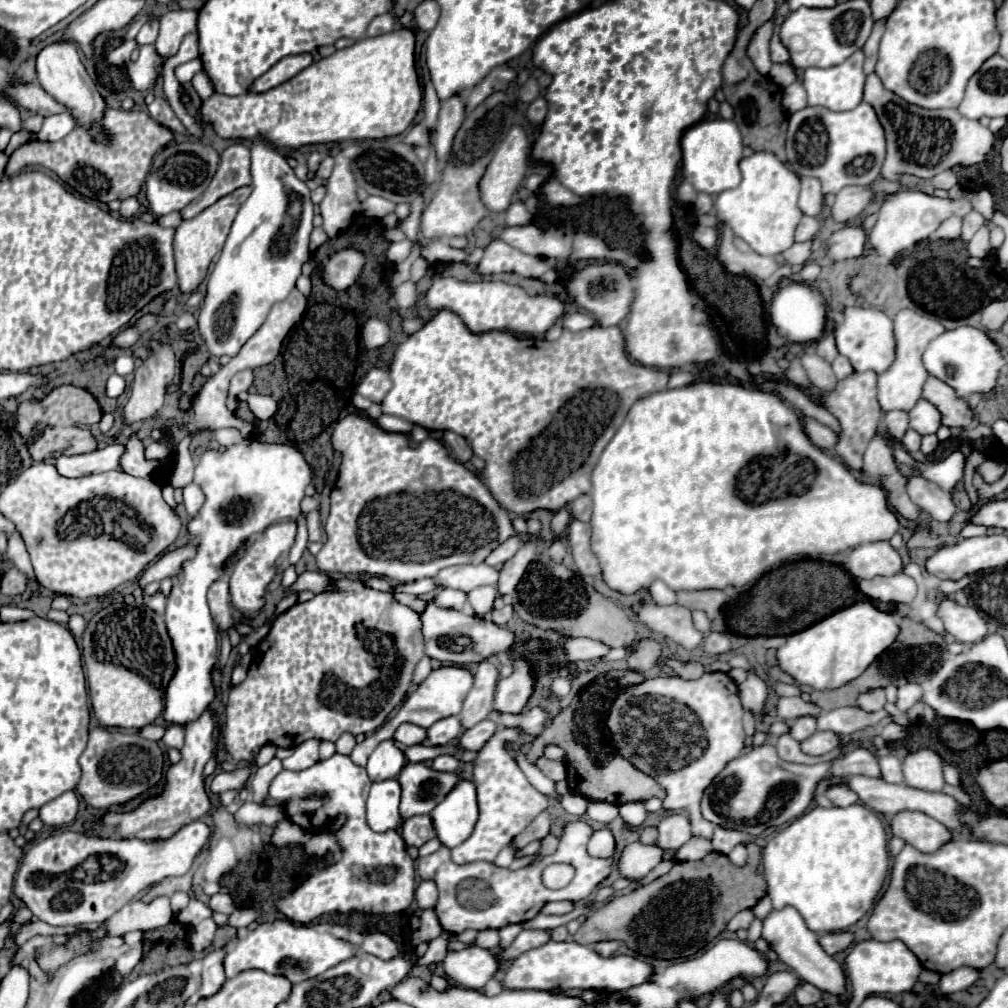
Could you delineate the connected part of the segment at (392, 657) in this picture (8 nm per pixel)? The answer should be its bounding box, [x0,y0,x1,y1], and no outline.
[223,578,425,762]

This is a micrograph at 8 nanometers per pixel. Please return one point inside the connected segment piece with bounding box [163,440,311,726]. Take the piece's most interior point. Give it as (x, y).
(252, 485)

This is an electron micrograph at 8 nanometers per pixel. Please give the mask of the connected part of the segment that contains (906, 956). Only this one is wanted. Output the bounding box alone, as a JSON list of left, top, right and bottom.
[845,940,923,1006]

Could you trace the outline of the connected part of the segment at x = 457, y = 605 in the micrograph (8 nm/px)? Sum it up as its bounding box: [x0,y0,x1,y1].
[437,588,467,610]

